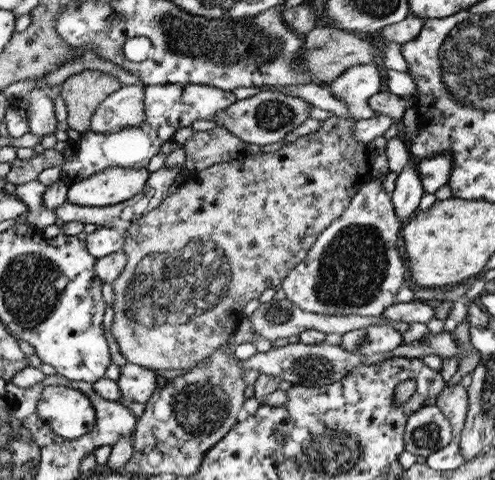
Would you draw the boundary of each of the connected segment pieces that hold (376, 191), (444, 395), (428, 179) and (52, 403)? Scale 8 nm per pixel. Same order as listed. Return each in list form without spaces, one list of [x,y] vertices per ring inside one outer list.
[[[389,171],[382,176],[368,178],[344,212],[318,235],[304,260],[296,264],[281,282],[286,299],[310,313],[365,317],[381,316],[384,310],[397,302],[396,295],[404,286],[406,270],[398,251],[398,234],[404,224],[396,215],[392,194],[384,191],[384,178],[388,174]]]
[[[460,384],[447,385],[436,396],[436,405],[446,415],[448,422],[451,424],[454,439],[458,439],[466,424],[466,414],[468,414],[466,389]]]
[[[442,153],[418,161],[418,172],[426,193],[435,194],[442,186],[448,185],[452,172],[452,155]]]
[[[72,385],[44,387],[38,416],[52,432],[68,440],[88,434],[96,424],[96,409],[90,399]]]

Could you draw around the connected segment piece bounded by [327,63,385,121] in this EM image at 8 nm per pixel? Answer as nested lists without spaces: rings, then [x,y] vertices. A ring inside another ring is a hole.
[[[365,64],[350,68],[336,81],[328,83],[332,96],[349,107],[350,114],[354,120],[368,120],[376,118],[378,113],[368,107],[368,97],[380,93],[384,76],[378,66]]]

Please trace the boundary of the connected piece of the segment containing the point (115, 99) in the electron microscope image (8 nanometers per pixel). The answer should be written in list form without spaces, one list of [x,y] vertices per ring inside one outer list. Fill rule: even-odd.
[[[143,84],[123,85],[120,90],[104,98],[93,113],[88,131],[114,133],[140,127],[146,121],[145,88]]]

